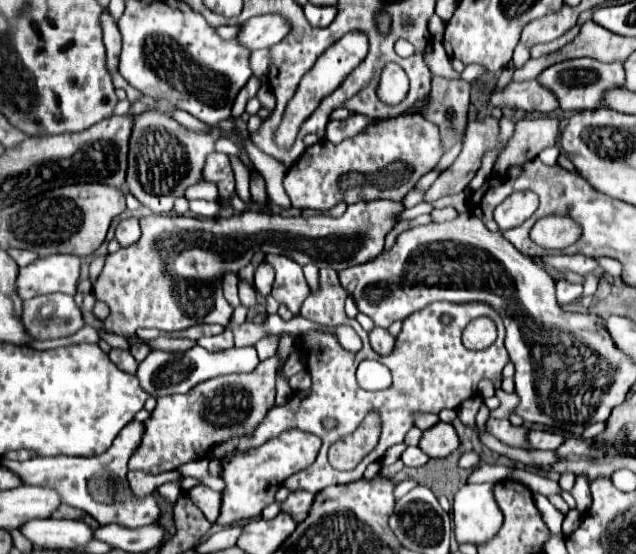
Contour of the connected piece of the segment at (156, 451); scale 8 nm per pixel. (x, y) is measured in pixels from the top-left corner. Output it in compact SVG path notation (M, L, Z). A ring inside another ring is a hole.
M274 355L258 363L252 373L232 373L208 379L184 395L170 395L158 399L156 409L144 423L144 439L130 457L128 467L148 473L172 471L192 459L208 457L208 453L230 439L252 437L254 429L274 407L276 399L276 371L280 357Z

